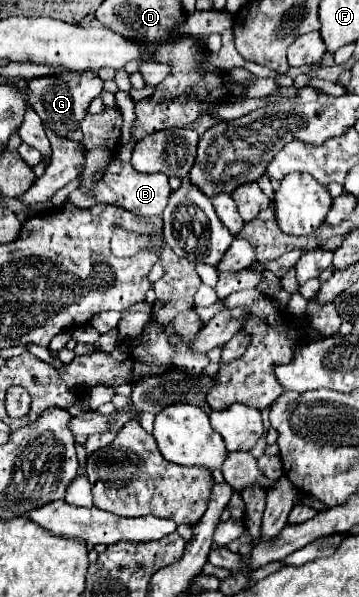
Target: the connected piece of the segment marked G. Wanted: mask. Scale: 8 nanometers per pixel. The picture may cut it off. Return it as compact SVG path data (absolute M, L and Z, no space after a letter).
M63 71L45 77L33 77L29 81L29 91L37 115L61 137L67 137L67 131L79 129L81 119L87 115L89 103L103 91L103 81L95 71Z

